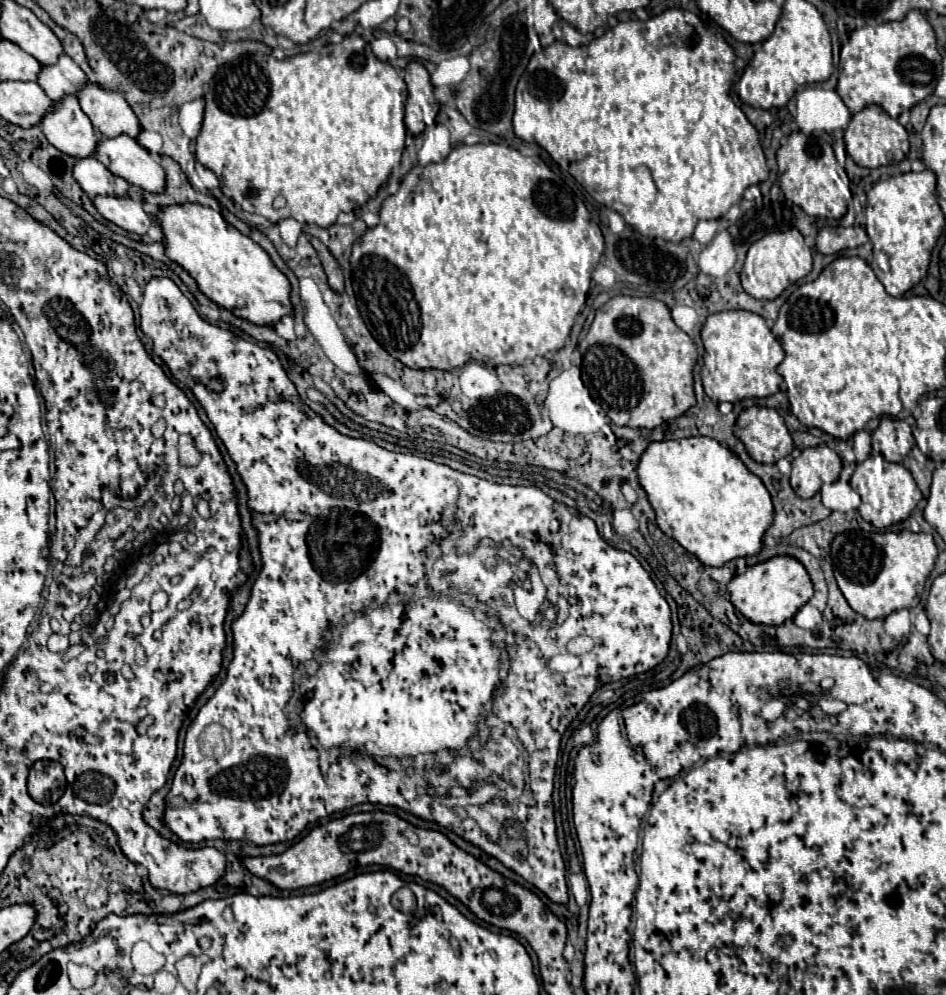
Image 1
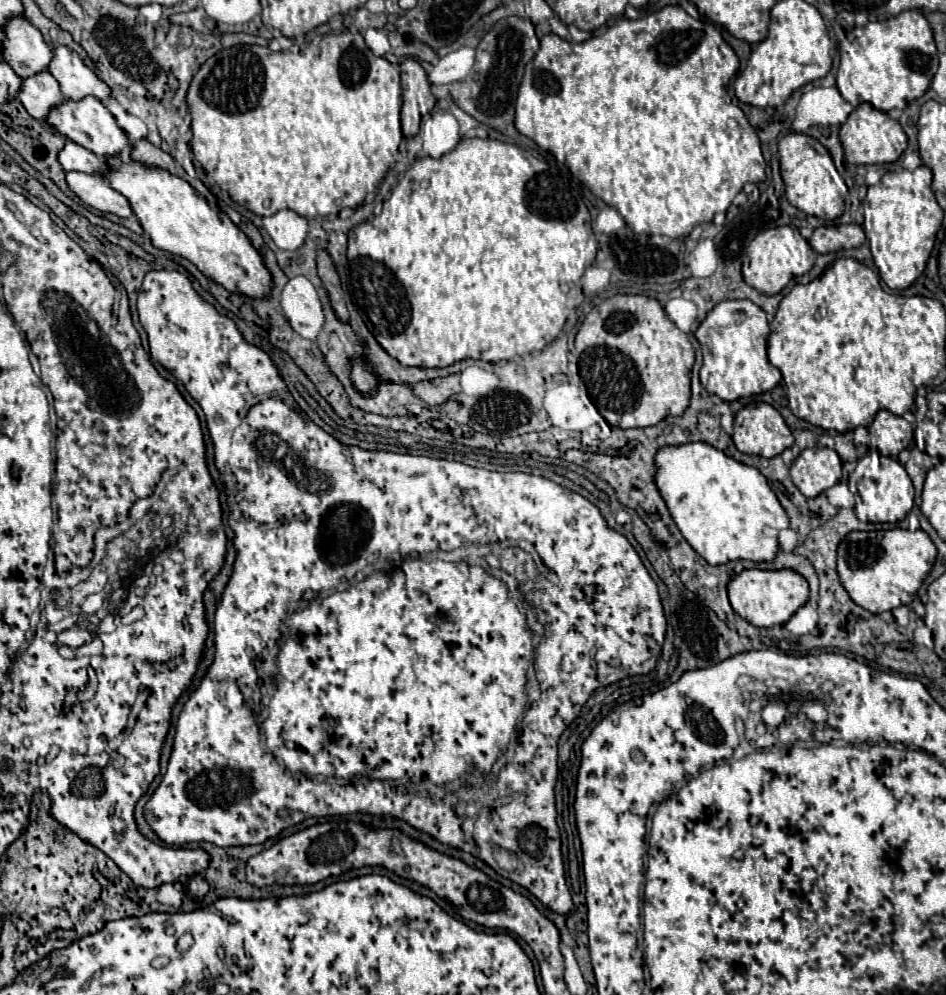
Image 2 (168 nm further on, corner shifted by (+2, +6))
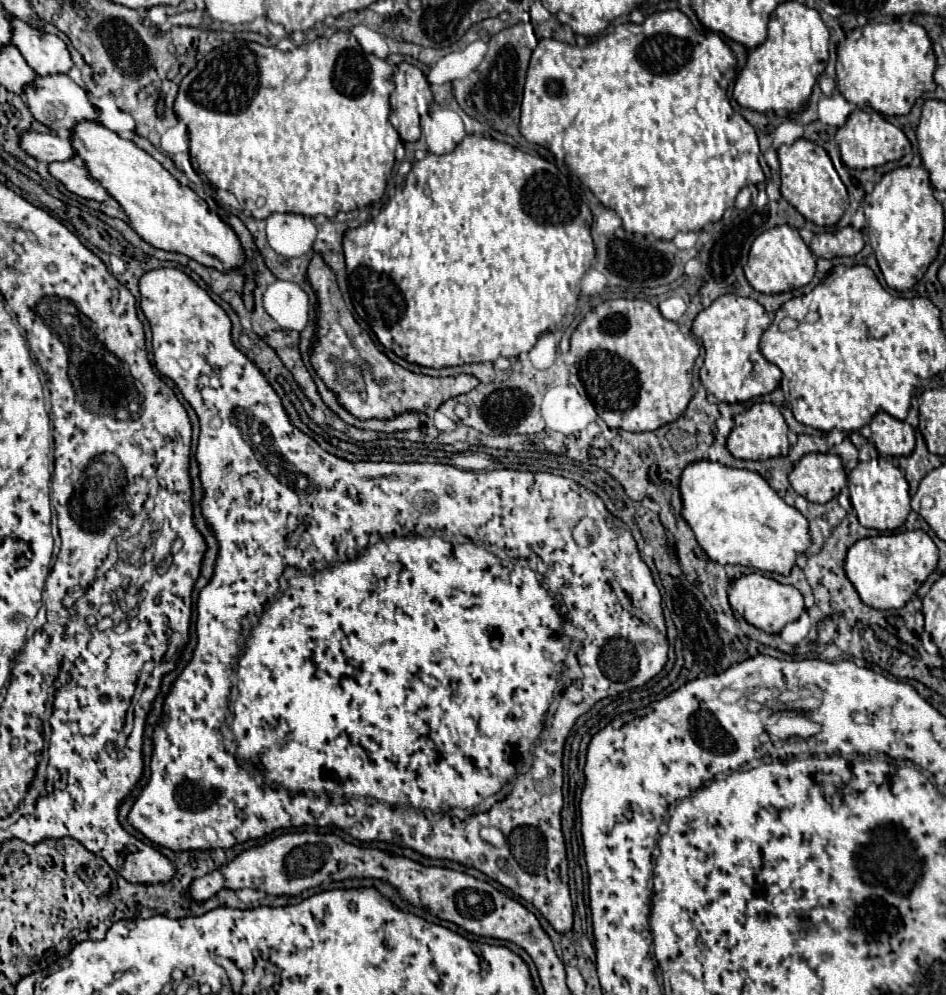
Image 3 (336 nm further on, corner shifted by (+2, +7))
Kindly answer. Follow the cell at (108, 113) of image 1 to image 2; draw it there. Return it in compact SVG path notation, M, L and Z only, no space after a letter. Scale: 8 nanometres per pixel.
M53 46L53 60L49 64L49 72L59 82L61 92L71 100L81 100L85 96L105 98L111 94L109 86L81 62L75 50L67 46Z

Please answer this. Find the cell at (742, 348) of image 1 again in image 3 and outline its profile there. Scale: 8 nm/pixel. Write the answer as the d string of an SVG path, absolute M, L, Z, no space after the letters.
M723 295L703 309L693 321L693 333L705 347L701 383L707 393L725 403L741 403L771 393L781 381L781 369L759 351L759 339L771 325L767 311L755 301L739 295Z

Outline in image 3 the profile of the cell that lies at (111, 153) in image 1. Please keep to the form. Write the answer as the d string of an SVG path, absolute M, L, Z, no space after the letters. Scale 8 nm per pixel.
M47 75L47 77L37 77L33 81L33 85L29 85L23 93L27 97L27 105L33 113L33 117L47 125L51 131L59 131L65 129L69 133L73 133L75 123L83 123L83 121L99 121L97 109L93 107L87 91L83 91L79 85L75 85L75 81L71 81L67 75Z

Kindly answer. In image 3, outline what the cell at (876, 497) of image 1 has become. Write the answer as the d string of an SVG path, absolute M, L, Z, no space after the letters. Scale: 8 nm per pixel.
M885 457L857 463L857 467L849 475L849 497L859 523L869 529L879 529L879 531L897 529L899 525L905 523L907 515L911 513L909 483L903 471Z

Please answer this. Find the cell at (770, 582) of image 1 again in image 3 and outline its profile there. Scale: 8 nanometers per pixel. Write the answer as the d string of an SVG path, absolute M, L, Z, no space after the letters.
M749 573L739 577L729 589L729 603L737 613L745 617L747 623L765 633L781 633L787 623L799 619L799 615L805 611L803 595L799 593L799 589L795 589L793 585L777 583L775 579L769 579L761 573Z

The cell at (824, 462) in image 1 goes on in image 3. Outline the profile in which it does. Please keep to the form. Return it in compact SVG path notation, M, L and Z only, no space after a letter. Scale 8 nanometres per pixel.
M807 453L789 473L789 483L805 499L827 503L847 485L847 475L839 455Z

